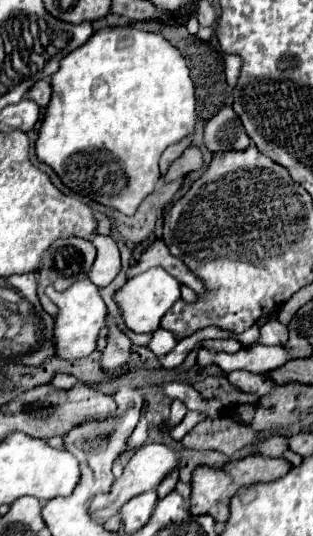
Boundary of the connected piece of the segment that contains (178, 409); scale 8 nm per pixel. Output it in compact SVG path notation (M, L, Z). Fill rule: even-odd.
M174 401L172 407L170 407L170 417L164 421L164 429L170 431L172 427L176 427L186 415L186 405L182 401Z

